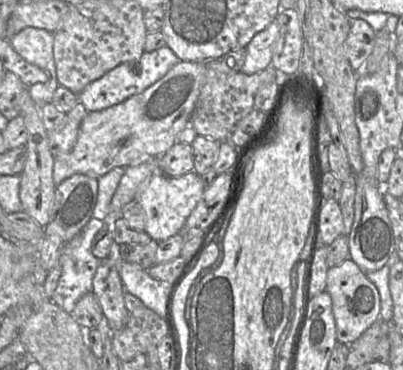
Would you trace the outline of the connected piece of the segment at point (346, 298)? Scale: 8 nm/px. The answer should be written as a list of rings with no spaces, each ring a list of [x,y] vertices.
[[[352,259],[328,268],[327,289],[332,299],[337,340],[349,344],[358,339],[374,322],[380,319],[381,301],[375,285]]]

